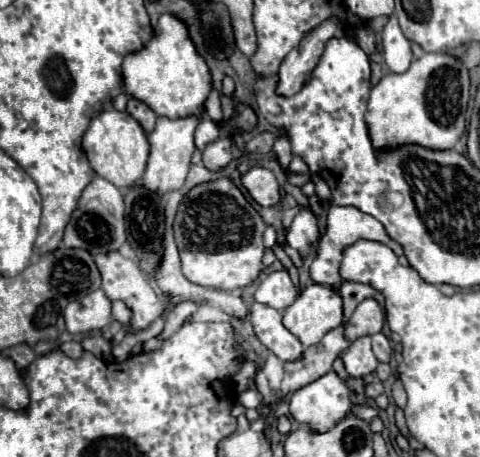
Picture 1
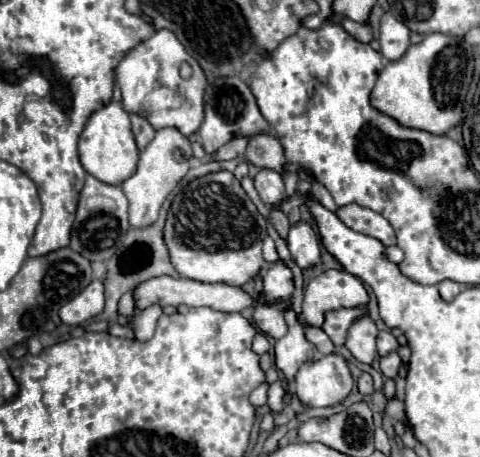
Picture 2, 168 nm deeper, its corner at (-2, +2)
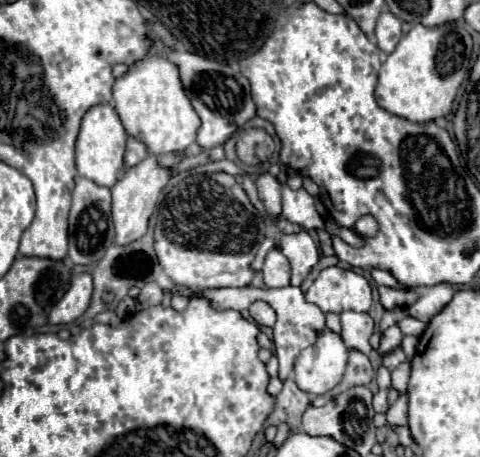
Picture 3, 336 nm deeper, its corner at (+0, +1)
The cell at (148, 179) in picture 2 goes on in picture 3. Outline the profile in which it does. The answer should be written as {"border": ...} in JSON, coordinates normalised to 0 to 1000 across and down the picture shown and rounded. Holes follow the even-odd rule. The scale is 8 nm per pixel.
{"border":[[[310,339],[302,352],[269,365],[256,379],[256,387],[244,396],[244,405],[235,405],[235,414],[231,414],[231,422],[235,422],[235,488],[240,488],[240,505],[244,505],[240,527],[248,536],[265,536],[269,527],[281,527],[285,519],[298,519],[306,510],[310,475],[327,449],[335,414],[348,405],[356,383],[360,383],[360,374],[352,365],[331,361],[327,339]]]}

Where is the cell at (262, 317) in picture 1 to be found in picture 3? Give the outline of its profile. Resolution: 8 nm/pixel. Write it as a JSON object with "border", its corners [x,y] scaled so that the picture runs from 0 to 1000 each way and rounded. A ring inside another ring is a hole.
{"border":[[[548,659],[527,663],[527,667],[519,672],[519,685],[523,685],[523,694],[527,694],[540,711],[552,711],[552,716],[569,716],[573,702],[577,702],[573,681],[569,681],[560,667],[552,667]]]}

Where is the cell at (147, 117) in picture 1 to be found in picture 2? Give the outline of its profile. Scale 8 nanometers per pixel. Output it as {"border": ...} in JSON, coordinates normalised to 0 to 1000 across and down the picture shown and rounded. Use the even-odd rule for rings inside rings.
{"border":[[[273,249],[273,280],[277,280],[281,311],[285,311],[290,328],[298,328],[319,306],[319,298],[323,298],[323,284],[310,276],[310,267],[298,254]]]}

